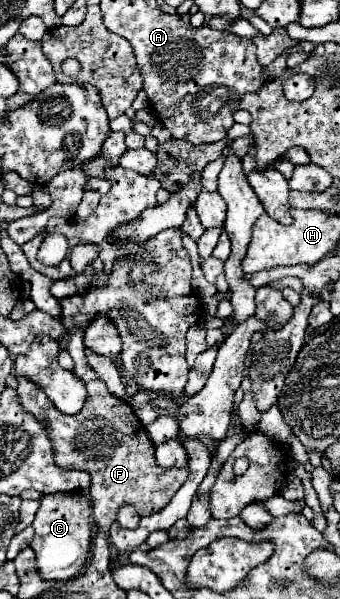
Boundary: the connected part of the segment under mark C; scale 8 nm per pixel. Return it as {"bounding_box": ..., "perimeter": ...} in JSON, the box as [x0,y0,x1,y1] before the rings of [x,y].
{"bounding_box":[30,493,92,581],"perimeter":[[[48,493],[40,497],[40,509],[32,523],[34,539],[30,547],[36,553],[36,569],[42,579],[68,581],[76,577],[92,545],[92,507],[84,493]]]}

